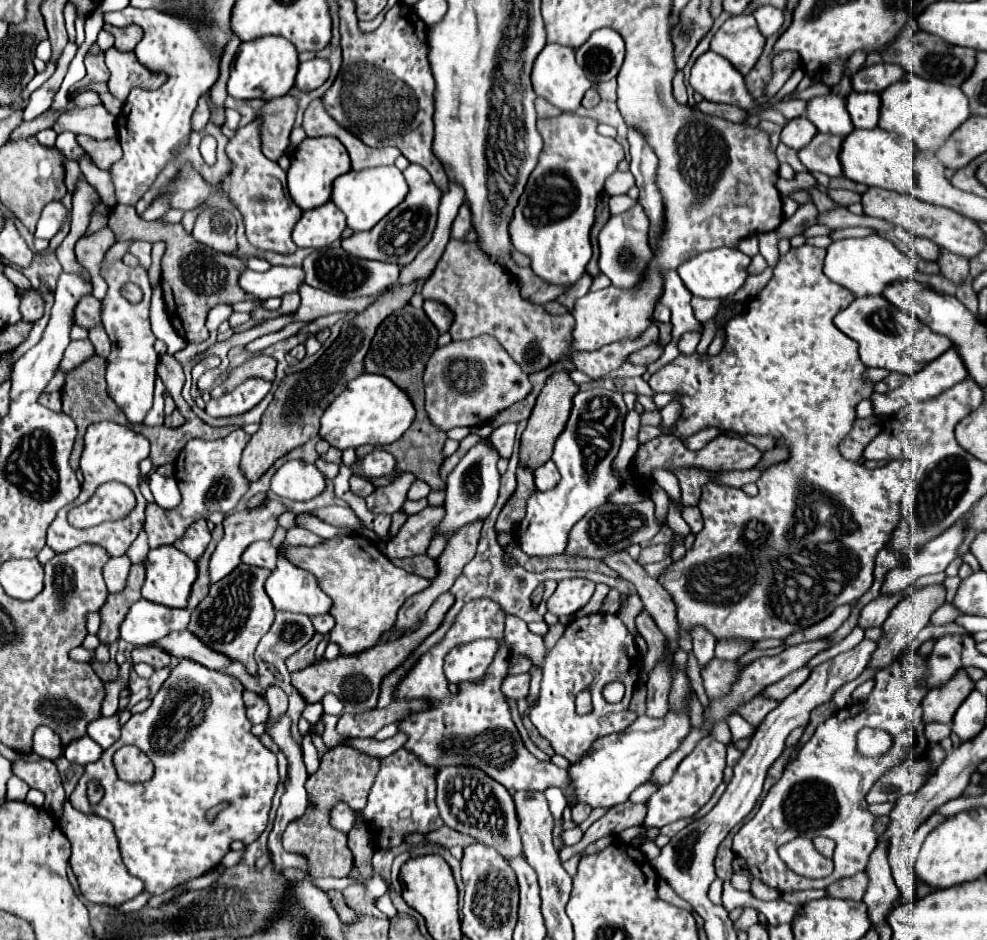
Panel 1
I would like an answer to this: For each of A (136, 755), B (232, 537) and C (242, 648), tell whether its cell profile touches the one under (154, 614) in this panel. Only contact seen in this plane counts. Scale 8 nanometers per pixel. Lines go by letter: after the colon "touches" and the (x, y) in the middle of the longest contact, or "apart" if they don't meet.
A: apart
B: apart
C: touches (189, 620)

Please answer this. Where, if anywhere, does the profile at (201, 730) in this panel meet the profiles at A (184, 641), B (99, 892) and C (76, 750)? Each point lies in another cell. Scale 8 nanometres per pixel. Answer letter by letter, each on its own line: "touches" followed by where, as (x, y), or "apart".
A: touches (201, 663)
B: touches (116, 839)
C: touches (96, 760)

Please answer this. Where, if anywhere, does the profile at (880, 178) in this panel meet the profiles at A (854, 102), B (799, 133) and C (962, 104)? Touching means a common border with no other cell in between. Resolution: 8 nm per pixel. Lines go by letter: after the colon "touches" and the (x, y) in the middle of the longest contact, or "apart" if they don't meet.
A: touches (866, 128)
B: apart
C: touches (895, 133)

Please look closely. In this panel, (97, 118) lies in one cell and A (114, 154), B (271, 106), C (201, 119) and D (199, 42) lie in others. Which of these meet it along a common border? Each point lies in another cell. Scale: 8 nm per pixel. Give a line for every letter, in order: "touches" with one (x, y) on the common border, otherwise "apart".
A: touches (95, 137)
B: apart
C: apart
D: touches (116, 128)

